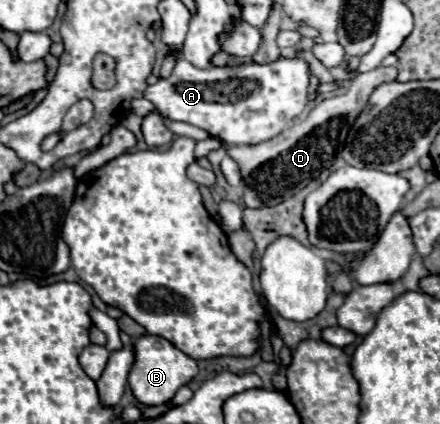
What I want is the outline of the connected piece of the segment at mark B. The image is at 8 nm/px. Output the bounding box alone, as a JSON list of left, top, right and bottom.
[128,333,198,405]

